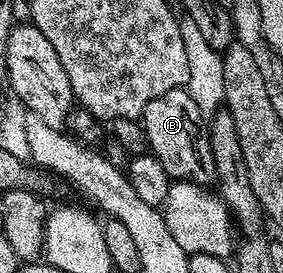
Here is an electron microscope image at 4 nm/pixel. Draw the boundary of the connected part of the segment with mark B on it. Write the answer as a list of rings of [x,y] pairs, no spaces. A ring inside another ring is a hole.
[[[185,88],[167,90],[147,106],[143,117],[148,151],[162,163],[163,169],[174,181],[209,186],[217,171],[211,158],[207,120]]]

